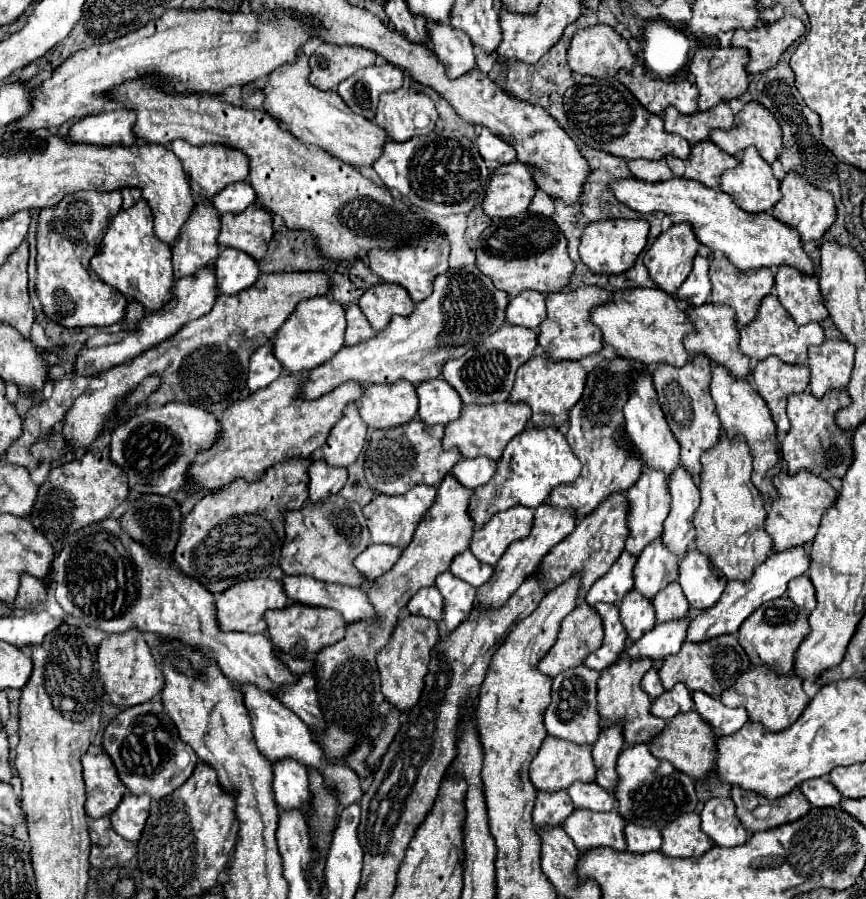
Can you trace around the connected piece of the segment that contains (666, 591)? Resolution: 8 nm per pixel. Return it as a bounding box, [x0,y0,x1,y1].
[652,583,690,623]

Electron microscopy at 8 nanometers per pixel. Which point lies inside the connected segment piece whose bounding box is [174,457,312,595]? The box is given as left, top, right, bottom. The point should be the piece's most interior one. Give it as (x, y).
(235, 534)

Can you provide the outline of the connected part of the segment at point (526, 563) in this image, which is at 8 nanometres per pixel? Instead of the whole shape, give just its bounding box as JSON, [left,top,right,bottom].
[474,503,576,607]

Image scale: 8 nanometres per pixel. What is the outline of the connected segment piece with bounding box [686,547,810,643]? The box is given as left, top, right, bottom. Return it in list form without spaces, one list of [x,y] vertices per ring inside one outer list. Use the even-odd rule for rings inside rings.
[[[794,547],[794,549],[782,551],[782,553],[772,553],[762,565],[758,565],[754,569],[754,575],[752,575],[752,579],[748,583],[730,581],[716,605],[712,605],[710,609],[698,611],[694,615],[694,619],[690,621],[688,631],[686,631],[686,641],[688,643],[704,643],[704,641],[710,641],[710,639],[720,637],[720,635],[736,635],[740,625],[742,625],[742,621],[752,611],[756,611],[766,601],[782,597],[786,593],[788,581],[792,577],[802,575],[808,569],[808,565],[810,565],[810,557],[804,553],[802,547]]]

